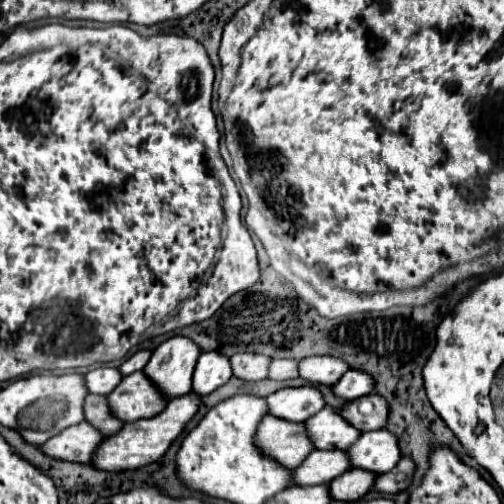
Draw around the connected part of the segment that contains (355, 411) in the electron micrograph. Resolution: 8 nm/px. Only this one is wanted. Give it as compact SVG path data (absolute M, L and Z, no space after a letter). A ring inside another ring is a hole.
M380 394L356 398L354 402L348 402L342 408L342 416L346 416L346 420L362 432L386 428L388 414L390 414L390 408Z

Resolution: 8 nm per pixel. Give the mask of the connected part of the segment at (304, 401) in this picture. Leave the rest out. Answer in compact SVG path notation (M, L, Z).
M298 386L298 388L282 388L266 398L270 404L270 412L278 418L292 422L306 422L316 412L324 408L322 392L316 386Z

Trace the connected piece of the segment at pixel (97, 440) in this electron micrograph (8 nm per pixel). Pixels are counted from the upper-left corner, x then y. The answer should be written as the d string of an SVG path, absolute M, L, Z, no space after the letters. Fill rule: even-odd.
M82 422L82 424L66 428L58 436L54 436L46 444L42 444L40 448L50 458L88 464L92 460L96 448L104 440L106 440L106 436L102 436L102 432L98 432L98 428L94 428L90 422Z

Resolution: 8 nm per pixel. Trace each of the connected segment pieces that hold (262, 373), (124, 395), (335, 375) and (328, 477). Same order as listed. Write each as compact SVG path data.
M240 352L230 358L234 376L242 380L264 380L268 376L268 368L272 358L266 354L256 354L256 352Z
M142 370L124 376L108 400L112 412L124 422L152 418L160 414L168 404L168 398Z
M310 356L300 362L300 376L314 384L334 386L350 366L336 356Z
M314 450L294 470L294 484L330 484L350 468L352 462L346 450Z

